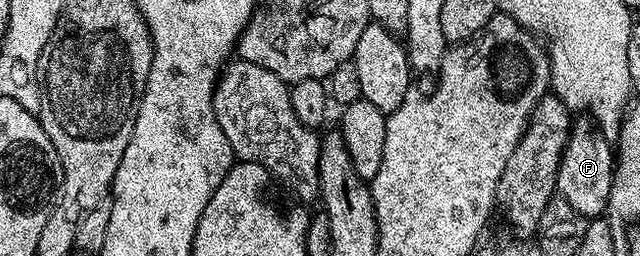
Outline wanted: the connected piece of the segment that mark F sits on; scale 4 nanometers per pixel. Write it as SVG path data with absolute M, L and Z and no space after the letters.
M585 119L579 120L578 123L576 120L572 124L569 143L559 165L556 194L564 197L571 204L571 209L575 209L575 213L590 220L605 215L613 180L615 151L597 124Z

